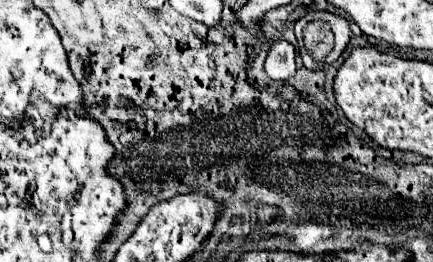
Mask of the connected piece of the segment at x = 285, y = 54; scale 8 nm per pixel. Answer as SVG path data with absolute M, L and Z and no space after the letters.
M275 40L269 44L265 72L273 80L287 80L295 74L295 48L287 40Z

